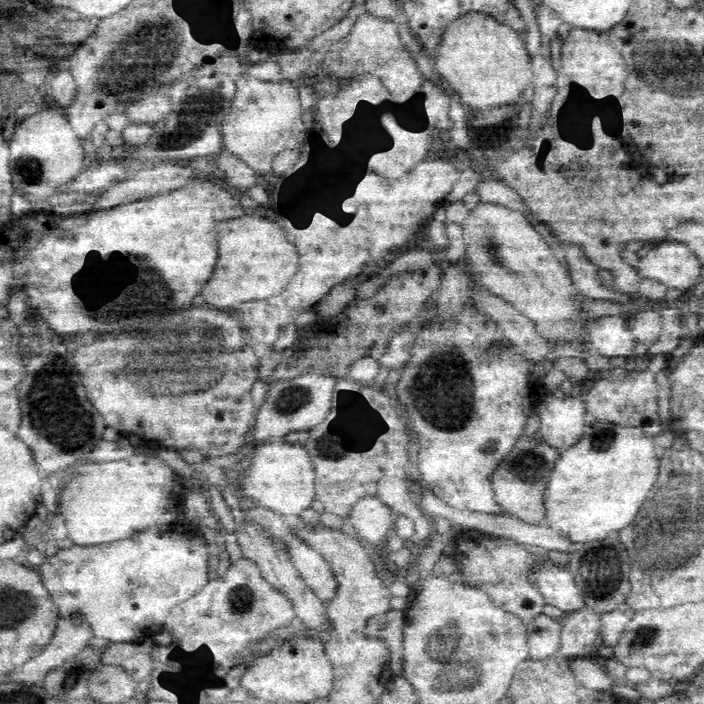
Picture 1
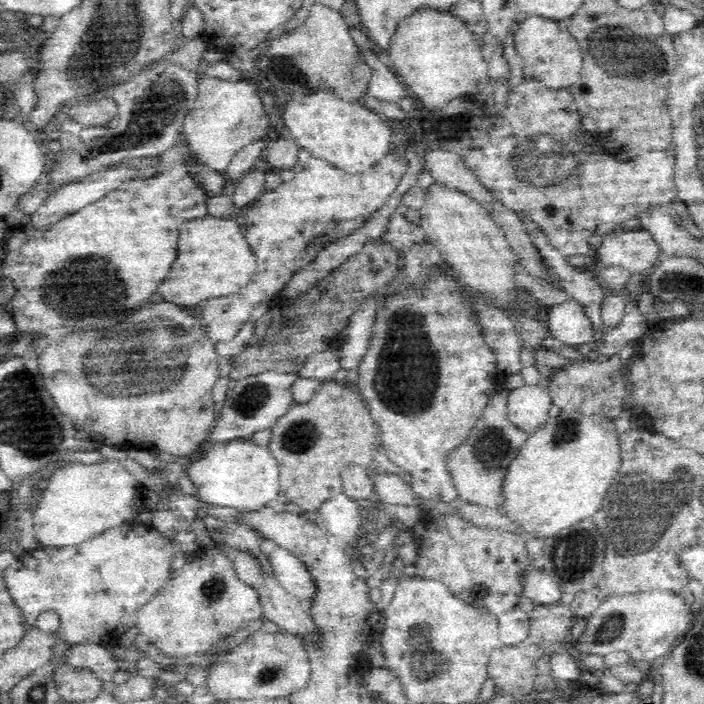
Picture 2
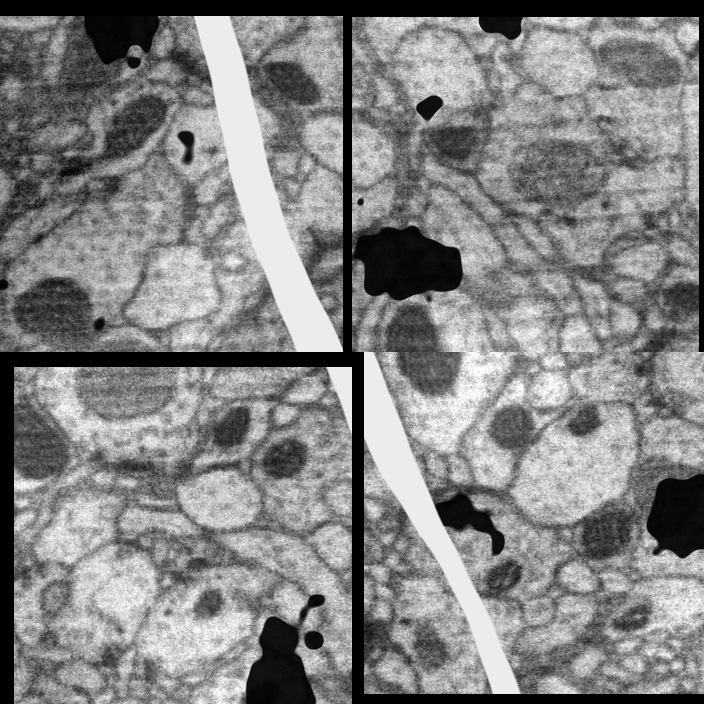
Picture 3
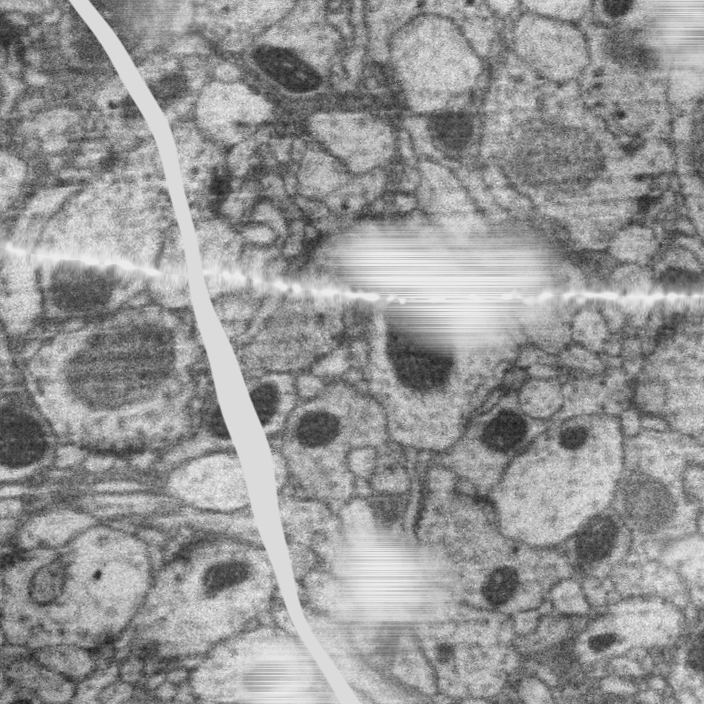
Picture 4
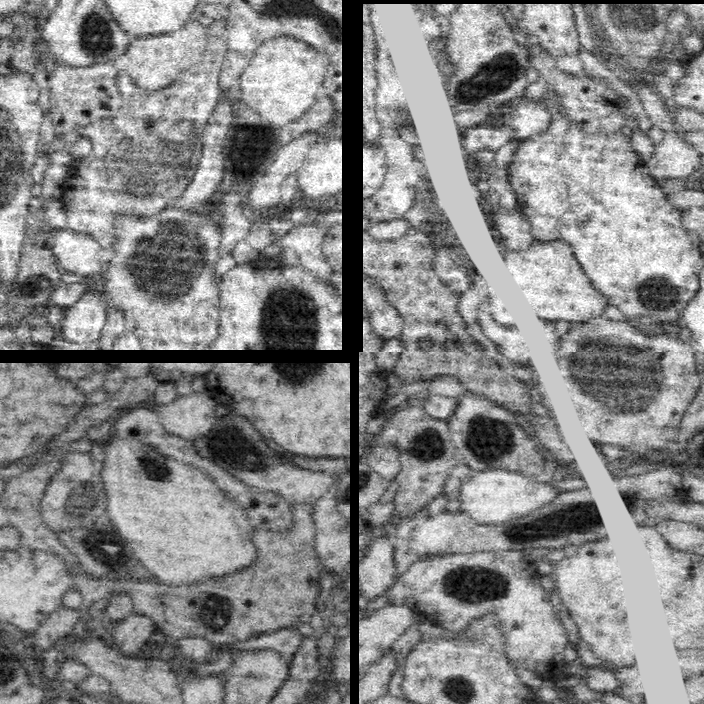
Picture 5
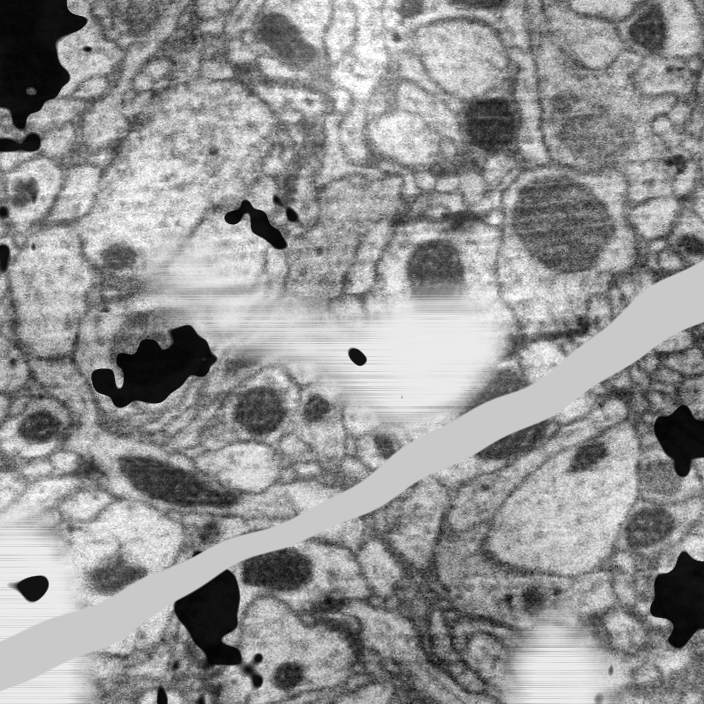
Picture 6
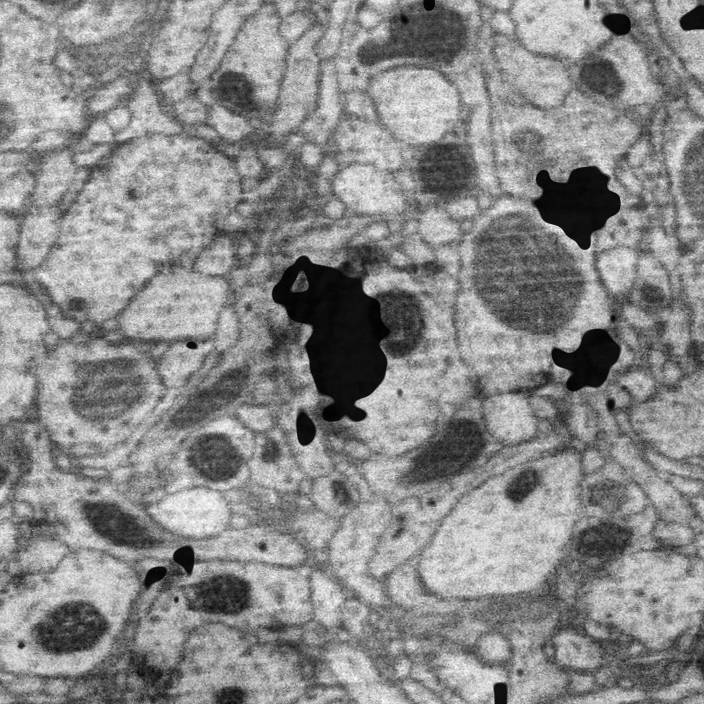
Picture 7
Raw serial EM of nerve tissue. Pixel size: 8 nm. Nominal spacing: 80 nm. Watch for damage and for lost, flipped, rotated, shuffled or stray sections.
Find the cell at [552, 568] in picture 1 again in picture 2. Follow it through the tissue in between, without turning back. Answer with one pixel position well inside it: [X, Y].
[540, 588]

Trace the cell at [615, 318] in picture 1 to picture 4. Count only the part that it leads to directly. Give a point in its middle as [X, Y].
[589, 329]

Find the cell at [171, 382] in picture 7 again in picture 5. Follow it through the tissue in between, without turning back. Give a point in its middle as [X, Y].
[519, 346]

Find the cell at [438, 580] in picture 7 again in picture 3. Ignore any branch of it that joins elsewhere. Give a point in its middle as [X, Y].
[581, 464]

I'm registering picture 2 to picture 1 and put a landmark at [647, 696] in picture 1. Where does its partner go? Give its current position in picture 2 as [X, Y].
[622, 682]

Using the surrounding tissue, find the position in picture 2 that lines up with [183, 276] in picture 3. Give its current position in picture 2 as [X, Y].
[214, 252]

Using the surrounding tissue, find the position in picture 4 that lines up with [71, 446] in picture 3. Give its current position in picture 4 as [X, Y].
[58, 435]

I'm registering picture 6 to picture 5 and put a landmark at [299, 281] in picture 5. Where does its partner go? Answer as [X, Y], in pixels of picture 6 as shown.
[424, 242]

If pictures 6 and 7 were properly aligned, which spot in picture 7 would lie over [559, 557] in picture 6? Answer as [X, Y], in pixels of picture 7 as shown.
[504, 574]

